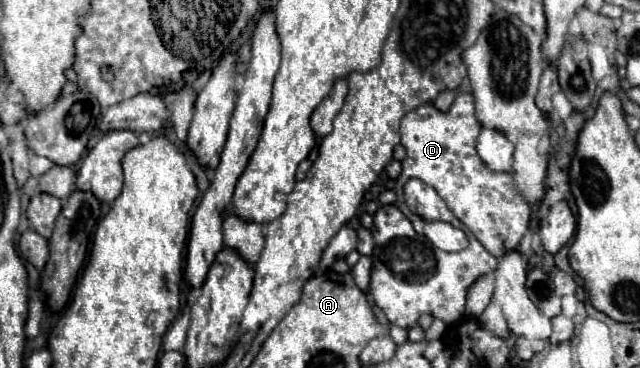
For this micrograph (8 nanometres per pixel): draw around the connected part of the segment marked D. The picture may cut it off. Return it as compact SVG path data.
M458 92L448 112L440 112L432 104L408 112L400 124L406 158L402 160L402 176L398 184L404 184L408 178L420 178L436 188L454 216L482 242L490 254L498 258L506 250L516 248L520 238L526 234L530 206L516 194L516 186L508 172L496 174L482 164L476 154L476 138L480 130L482 124L474 116L472 94Z

